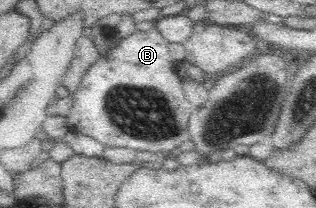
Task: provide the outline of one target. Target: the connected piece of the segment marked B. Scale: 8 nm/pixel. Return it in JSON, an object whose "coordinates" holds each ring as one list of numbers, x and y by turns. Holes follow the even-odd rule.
{"coordinates":[[155,28,145,32,137,30,111,48,112,50,106,56,99,57,86,71,80,88,71,94,74,104,67,116,69,130,91,136,105,147,144,150,144,142,138,142,136,138,128,138,126,132,112,118,108,118,106,98,110,98,112,90,150,88,150,90,158,90,162,94,162,98,166,100,166,104,176,120,178,132,188,136,186,126,188,126,190,115,196,108,190,104,182,92,182,80,176,74,175,62,170,56,168,44,169,42],[120,140,124,140,124,142,120,142]]}

